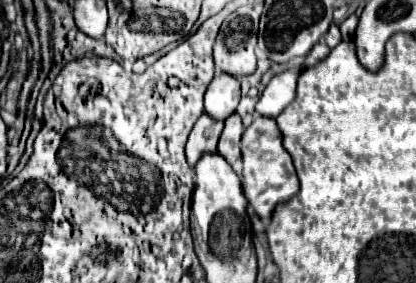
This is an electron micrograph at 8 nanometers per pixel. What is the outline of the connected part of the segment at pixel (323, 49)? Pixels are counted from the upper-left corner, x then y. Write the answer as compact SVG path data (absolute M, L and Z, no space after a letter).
M323 42L315 44L315 48L313 48L313 50L309 52L309 56L305 58L305 66L315 66L315 64L321 62L327 54L329 54L329 46L327 46L327 44L323 44Z

